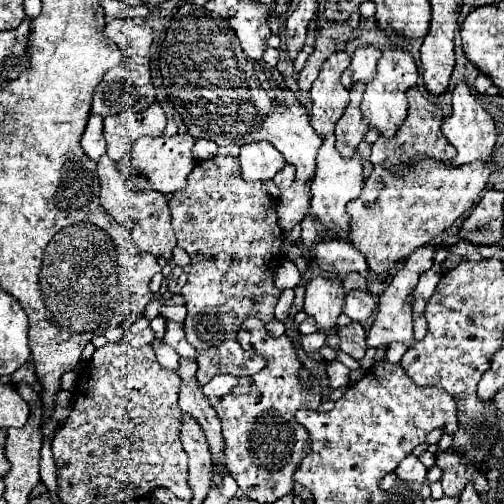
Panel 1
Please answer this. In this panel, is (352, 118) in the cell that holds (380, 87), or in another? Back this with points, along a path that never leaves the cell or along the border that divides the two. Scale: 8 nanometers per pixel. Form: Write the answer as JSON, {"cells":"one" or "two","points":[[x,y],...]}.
{"cells":"two","points":[[365,84],[363,101],[361,104],[361,112],[363,115],[364,123],[369,128]]}

